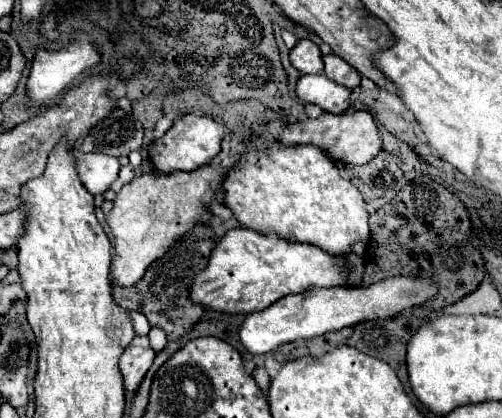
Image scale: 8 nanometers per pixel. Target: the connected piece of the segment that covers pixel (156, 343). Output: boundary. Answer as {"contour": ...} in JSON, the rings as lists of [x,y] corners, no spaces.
{"contour":[[[153,327],[149,333],[149,341],[151,341],[151,349],[155,353],[159,353],[167,345],[167,335],[163,335],[163,331],[159,331],[159,327]]]}

